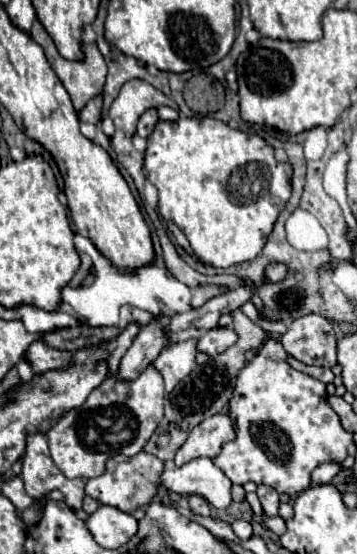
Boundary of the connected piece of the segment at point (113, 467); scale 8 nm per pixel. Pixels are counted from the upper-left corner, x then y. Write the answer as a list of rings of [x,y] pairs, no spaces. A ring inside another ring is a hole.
[[[141,451],[135,457],[115,455],[107,461],[105,475],[95,477],[95,479],[87,479],[85,493],[101,505],[111,505],[111,507],[117,507],[125,513],[131,513],[133,509],[151,503],[151,499],[155,497],[157,487],[159,487],[161,471],[163,471],[163,461],[151,453]]]

